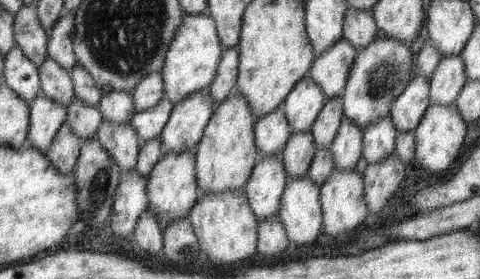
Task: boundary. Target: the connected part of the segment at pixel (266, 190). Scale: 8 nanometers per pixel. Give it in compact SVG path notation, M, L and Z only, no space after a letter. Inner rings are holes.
M279 154L267 155L254 164L243 190L258 221L276 215L287 178Z

